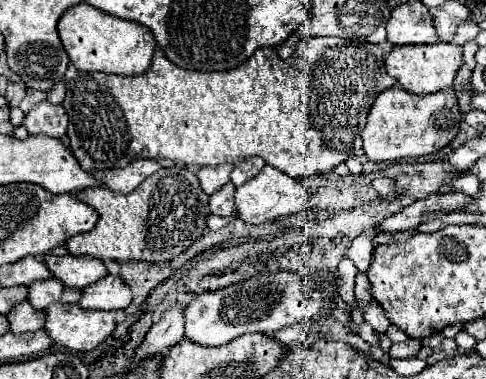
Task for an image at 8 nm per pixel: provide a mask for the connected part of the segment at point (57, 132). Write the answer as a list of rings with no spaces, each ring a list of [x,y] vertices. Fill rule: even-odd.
[[[41,102],[27,112],[23,126],[29,134],[47,134],[53,138],[61,138],[67,132],[67,114],[61,106]]]

